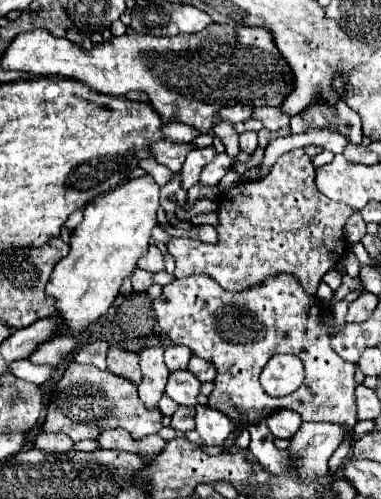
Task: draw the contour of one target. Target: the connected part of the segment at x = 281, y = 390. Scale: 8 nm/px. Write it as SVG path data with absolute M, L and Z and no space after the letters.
M279 354L261 372L261 386L271 396L287 396L303 382L303 362L293 354Z

